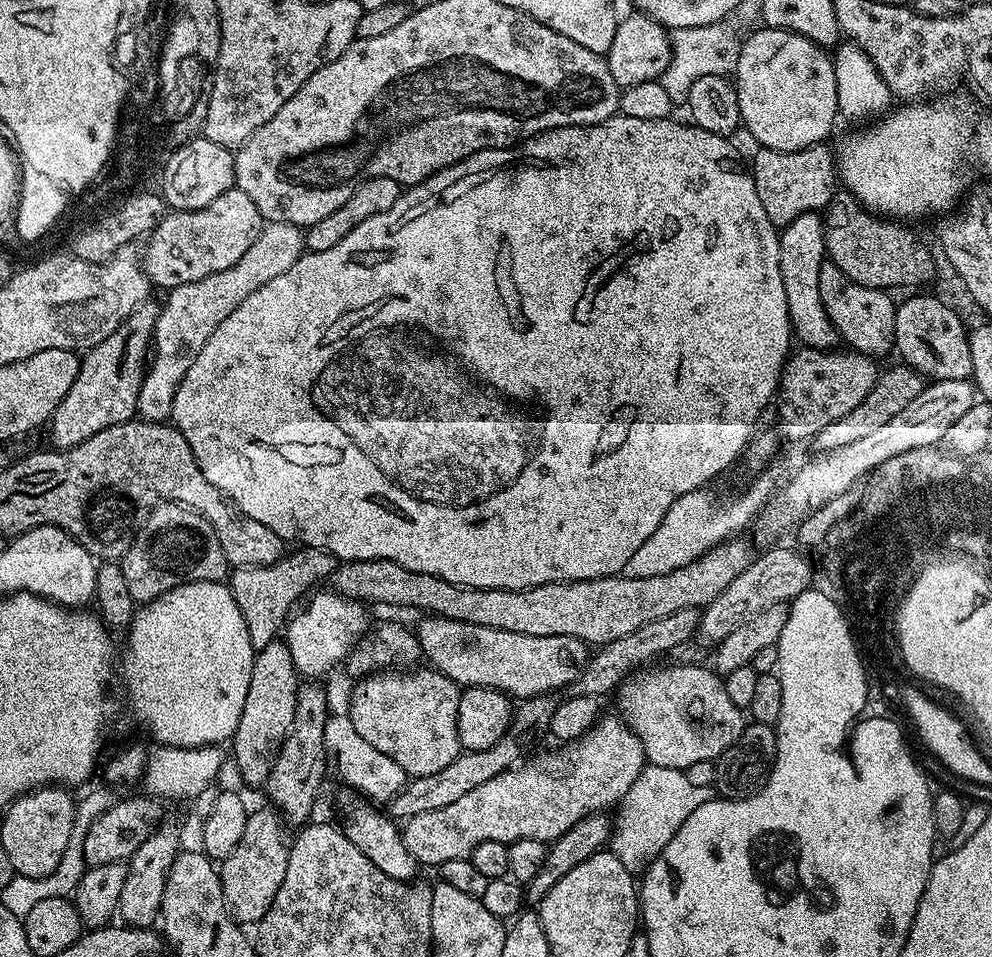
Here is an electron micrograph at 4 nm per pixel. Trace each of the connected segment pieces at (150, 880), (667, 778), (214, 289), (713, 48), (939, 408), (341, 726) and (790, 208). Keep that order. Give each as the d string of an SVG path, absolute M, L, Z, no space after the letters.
M161 823L155 830L149 831L146 842L142 842L142 846L138 846L126 862L126 883L122 886L122 896L118 898L116 910L127 927L151 928L160 920L162 890L166 890L166 878L170 874L170 866L174 866L174 858L182 850L179 830L168 823Z
M645 763L638 778L634 778L634 786L626 790L624 799L618 805L611 832L610 851L616 855L618 862L622 862L622 866L626 866L628 872L643 873L666 846L666 842L678 834L682 822L686 822L686 818L690 818L690 814L694 814L702 802L713 799L713 796L712 788L694 786L679 768L663 768Z
M268 222L260 231L260 236L254 238L254 246L250 246L250 250L246 250L246 254L242 254L230 270L218 270L218 274L210 274L210 278L198 278L198 282L186 282L171 289L164 308L162 304L156 315L150 359L136 403L137 413L146 420L167 421L172 414L174 394L186 376L186 370L190 370L194 358L198 358L198 350L206 346L206 338L214 334L222 318L230 318L230 314L234 314L234 310L238 310L238 306L242 306L242 302L246 302L258 286L266 286L266 282L290 270L290 266L294 266L305 251L301 228L290 222Z
M727 23L707 24L706 26L690 26L678 28L671 33L672 57L659 82L666 86L666 94L674 102L687 101L690 86L698 82L698 78L706 78L706 74L718 74L731 77L738 66L741 41L727 28Z
M971 379L966 380L933 380L925 383L918 398L910 398L890 422L878 426L874 434L867 438L860 438L858 442L852 442L850 446L840 446L821 451L820 456L808 460L788 481L783 481L782 487L768 501L766 510L758 517L758 525L763 530L763 538L772 540L783 528L791 529L793 525L804 519L814 508L821 508L830 498L842 494L850 489L850 486L860 477L894 458L895 455L905 454L908 450L916 450L918 447L930 447L939 445L944 439L946 430L970 410L974 403L974 384Z
M347 714L329 715L328 721L324 724L324 742L331 767L333 769L336 767L341 782L349 784L353 793L359 794L369 801L390 802L404 789L404 785L410 779L402 770L402 766L398 766L398 762L394 762L394 758L386 758L386 754L382 754L382 750L370 746L370 742L366 742L366 738L362 738L362 734L358 734L358 730L354 730L354 722L350 722Z
M827 143L806 146L797 152L783 152L757 147L756 157L750 160L750 171L754 186L758 190L758 202L766 210L766 218L777 228L783 230L794 218L802 214L823 213L838 191L838 156L828 149Z

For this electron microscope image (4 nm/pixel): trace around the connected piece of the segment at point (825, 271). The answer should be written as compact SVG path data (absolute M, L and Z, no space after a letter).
M825 262L820 267L818 274L818 291L822 294L822 306L826 306L826 314L830 318L830 322L836 327L836 332L840 335L841 341L851 351L861 352L864 356L881 358L880 356L886 355L888 351L891 353L895 349L894 318L896 317L897 301L891 300L888 297L891 295L885 289L858 286L858 282L846 278L846 274L842 274L842 270L838 270L838 266L834 266L831 262Z

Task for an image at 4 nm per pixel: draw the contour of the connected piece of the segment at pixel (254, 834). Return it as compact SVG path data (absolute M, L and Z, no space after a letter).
M271 806L249 811L246 830L238 846L219 865L220 885L228 914L241 926L259 925L260 919L270 910L282 878L286 878L286 862L290 847L290 832L279 812Z

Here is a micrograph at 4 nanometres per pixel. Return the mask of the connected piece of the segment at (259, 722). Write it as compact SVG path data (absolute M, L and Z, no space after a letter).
M277 638L270 642L270 646L258 649L250 670L250 690L246 690L242 718L238 718L238 730L234 730L230 741L231 759L232 756L236 759L236 768L246 783L267 785L282 742L294 722L294 706L301 683L294 658L290 658L290 650L283 639Z

